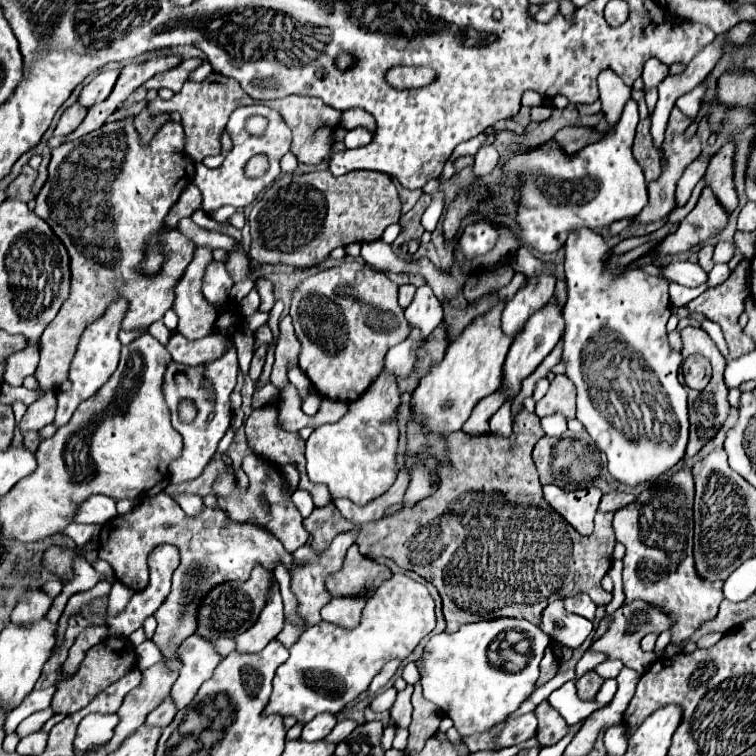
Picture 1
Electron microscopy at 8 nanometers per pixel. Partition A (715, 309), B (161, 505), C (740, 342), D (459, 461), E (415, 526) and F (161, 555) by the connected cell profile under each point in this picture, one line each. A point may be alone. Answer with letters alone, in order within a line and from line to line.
A C
B
D E
F

